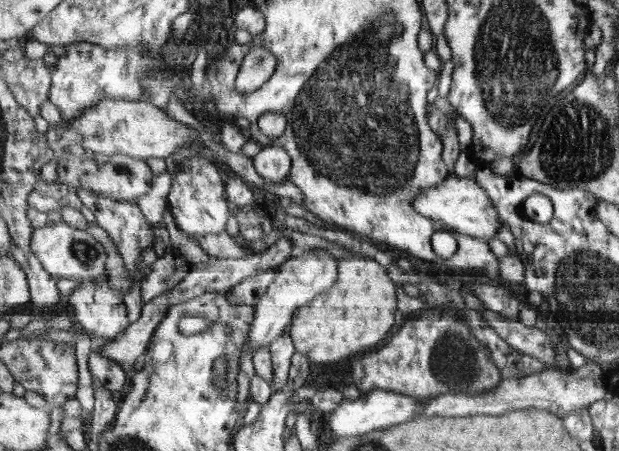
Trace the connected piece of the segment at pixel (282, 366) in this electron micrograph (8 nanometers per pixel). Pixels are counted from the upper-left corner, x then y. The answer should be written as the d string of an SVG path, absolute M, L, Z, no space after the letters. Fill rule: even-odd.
M286 333L273 341L269 349L272 354L273 369L275 369L275 376L273 376L273 383L271 383L272 388L275 393L281 392L286 390L289 367L291 367L296 348L293 339Z

